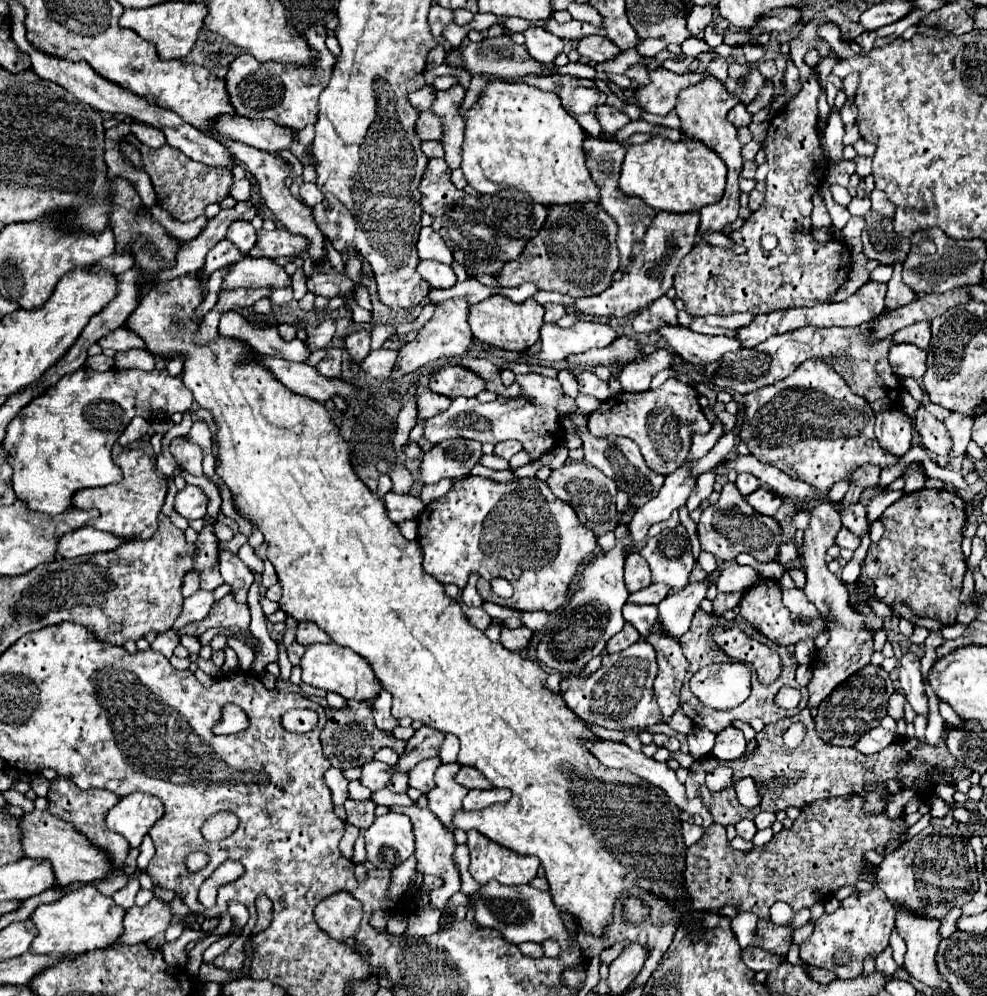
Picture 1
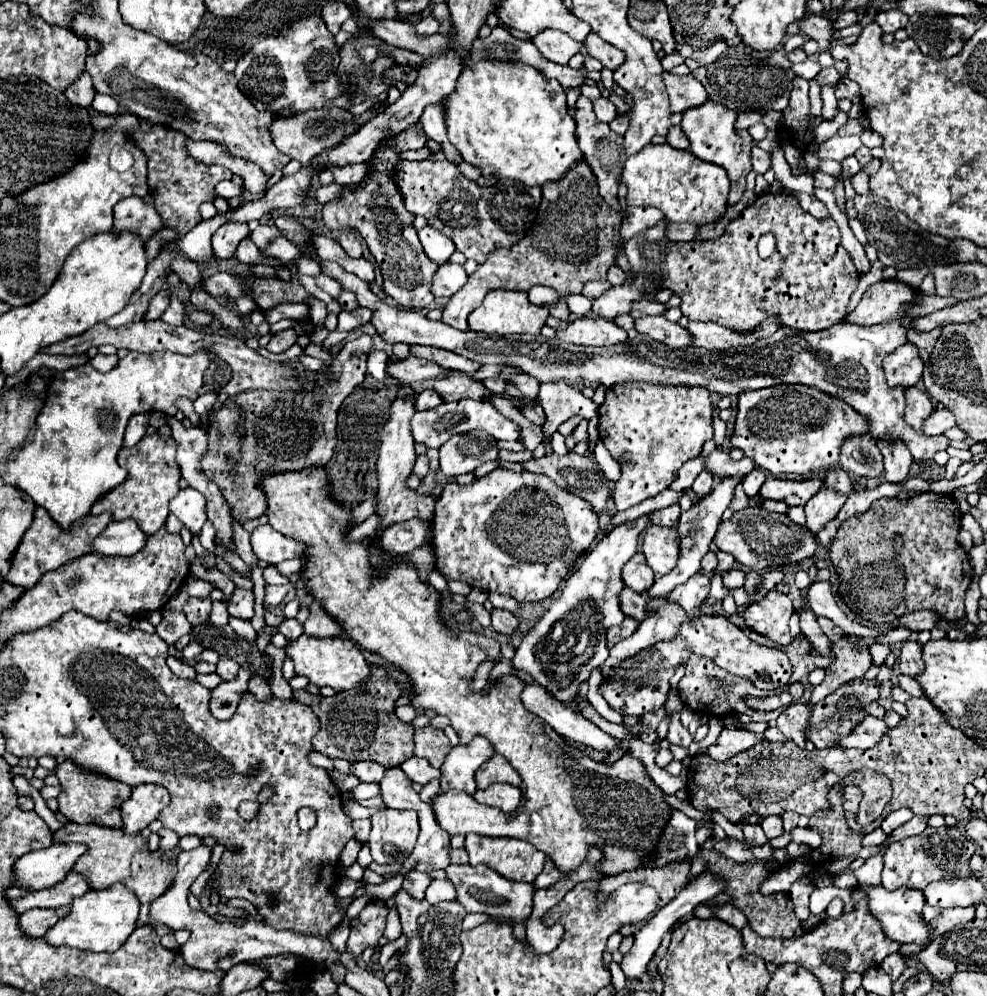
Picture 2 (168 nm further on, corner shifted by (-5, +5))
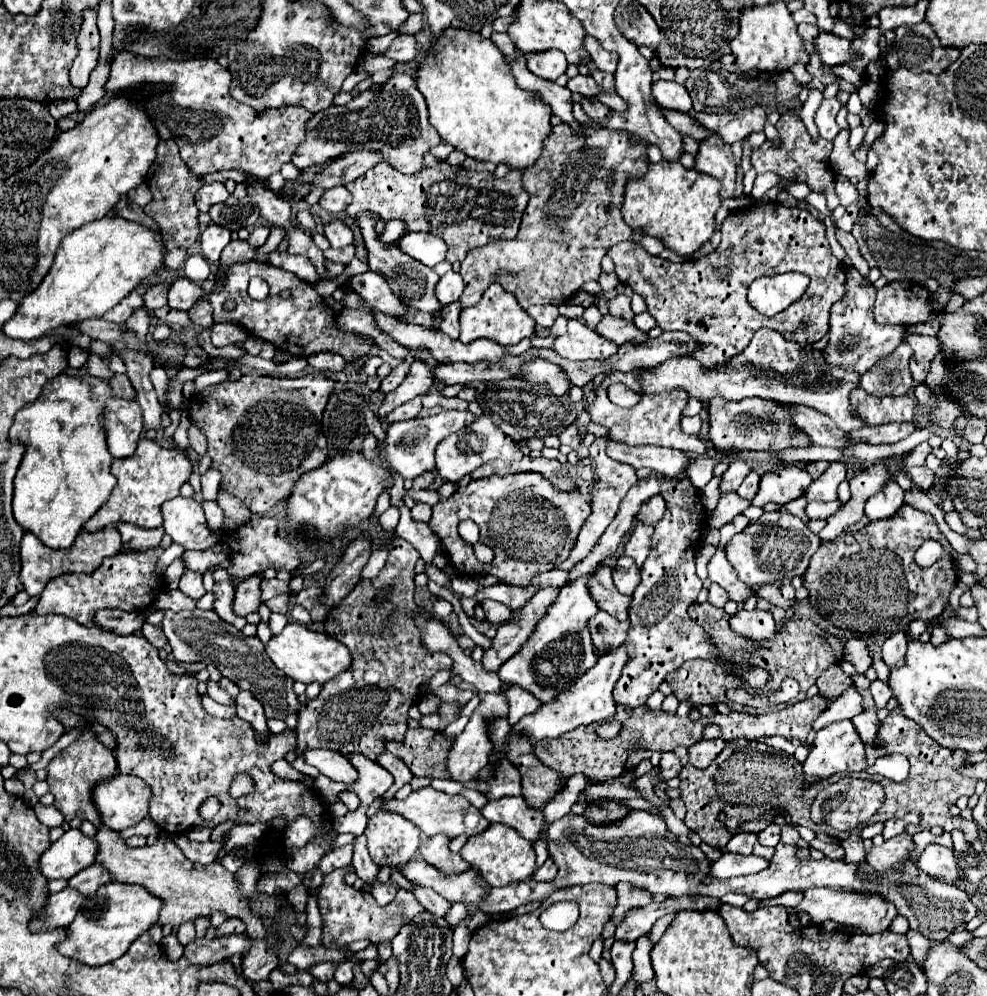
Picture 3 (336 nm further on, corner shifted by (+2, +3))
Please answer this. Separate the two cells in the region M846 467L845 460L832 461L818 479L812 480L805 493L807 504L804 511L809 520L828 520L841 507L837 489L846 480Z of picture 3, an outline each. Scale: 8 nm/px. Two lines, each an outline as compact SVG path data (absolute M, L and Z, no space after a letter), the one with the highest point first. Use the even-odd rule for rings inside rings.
M845 460L830 462L828 469L818 479L813 479L808 490L806 490L807 502L831 502L837 500L837 489L840 483L846 480L846 467Z
M838 499L831 502L810 501L807 502L804 511L809 520L828 520L830 515L834 515L838 511L841 504Z

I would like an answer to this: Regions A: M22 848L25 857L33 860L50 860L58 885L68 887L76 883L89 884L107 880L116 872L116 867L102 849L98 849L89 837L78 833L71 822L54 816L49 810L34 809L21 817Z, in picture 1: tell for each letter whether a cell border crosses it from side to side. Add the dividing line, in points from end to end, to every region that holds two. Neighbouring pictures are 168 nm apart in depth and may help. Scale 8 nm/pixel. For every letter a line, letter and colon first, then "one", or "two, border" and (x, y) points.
A: one

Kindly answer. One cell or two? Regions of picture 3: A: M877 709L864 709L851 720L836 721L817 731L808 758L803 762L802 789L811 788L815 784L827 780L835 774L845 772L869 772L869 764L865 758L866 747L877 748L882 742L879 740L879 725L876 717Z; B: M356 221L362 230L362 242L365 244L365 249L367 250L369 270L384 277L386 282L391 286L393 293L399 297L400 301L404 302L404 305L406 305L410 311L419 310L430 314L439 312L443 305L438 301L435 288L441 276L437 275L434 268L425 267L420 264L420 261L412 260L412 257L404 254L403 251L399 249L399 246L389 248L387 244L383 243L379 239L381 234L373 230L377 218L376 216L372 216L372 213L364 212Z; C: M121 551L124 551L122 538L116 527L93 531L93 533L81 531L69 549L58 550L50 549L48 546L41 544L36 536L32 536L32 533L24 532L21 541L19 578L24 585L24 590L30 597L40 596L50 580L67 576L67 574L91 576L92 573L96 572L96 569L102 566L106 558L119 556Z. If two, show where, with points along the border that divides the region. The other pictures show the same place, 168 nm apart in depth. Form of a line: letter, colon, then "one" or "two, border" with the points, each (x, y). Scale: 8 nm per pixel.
A: two, border (851, 720), (856, 734), (866, 746)
B: one
C: one

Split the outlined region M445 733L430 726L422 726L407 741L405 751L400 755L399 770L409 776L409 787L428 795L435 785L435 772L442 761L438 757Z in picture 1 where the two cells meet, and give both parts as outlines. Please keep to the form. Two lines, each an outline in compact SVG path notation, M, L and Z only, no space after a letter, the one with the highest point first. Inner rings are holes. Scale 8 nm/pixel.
M422 726L407 741L405 751L400 755L399 770L407 773L422 760L438 757L445 733L430 726Z
M439 757L422 760L407 772L409 787L420 791L421 795L428 795L435 785L435 772L442 761Z

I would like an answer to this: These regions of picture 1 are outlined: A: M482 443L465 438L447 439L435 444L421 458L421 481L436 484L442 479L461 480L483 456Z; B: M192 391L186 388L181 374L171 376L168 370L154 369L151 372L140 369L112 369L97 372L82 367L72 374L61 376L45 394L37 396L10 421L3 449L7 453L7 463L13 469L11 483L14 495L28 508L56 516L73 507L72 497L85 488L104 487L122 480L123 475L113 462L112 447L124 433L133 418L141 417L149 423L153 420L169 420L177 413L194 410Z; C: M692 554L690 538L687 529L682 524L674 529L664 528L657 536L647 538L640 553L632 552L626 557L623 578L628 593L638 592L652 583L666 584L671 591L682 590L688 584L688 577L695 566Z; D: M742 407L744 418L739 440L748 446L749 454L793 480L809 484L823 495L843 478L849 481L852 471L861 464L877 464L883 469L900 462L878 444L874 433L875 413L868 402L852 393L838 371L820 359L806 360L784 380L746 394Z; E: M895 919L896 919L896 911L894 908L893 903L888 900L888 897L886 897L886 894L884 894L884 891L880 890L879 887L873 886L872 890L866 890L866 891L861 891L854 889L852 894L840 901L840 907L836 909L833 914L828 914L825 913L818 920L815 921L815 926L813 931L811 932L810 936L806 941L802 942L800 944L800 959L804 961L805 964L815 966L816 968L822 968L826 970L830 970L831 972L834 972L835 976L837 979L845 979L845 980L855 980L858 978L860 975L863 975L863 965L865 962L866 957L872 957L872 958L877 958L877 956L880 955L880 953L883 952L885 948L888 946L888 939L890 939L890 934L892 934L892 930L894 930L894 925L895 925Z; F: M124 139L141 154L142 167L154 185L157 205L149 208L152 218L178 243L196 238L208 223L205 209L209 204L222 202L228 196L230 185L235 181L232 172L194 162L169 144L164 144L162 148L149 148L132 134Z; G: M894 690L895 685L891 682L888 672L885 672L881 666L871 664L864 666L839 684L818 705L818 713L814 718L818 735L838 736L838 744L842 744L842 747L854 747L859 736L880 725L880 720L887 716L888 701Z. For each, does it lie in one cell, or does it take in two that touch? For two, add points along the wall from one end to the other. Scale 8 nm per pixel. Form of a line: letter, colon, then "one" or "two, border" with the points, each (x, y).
A: one
B: one
C: two, border (639, 553), (649, 567), (650, 577), (653, 582)
D: one
E: one
F: two, border (157, 205), (171, 217), (180, 221), (188, 221), (195, 219), (199, 215), (204, 215)
G: one

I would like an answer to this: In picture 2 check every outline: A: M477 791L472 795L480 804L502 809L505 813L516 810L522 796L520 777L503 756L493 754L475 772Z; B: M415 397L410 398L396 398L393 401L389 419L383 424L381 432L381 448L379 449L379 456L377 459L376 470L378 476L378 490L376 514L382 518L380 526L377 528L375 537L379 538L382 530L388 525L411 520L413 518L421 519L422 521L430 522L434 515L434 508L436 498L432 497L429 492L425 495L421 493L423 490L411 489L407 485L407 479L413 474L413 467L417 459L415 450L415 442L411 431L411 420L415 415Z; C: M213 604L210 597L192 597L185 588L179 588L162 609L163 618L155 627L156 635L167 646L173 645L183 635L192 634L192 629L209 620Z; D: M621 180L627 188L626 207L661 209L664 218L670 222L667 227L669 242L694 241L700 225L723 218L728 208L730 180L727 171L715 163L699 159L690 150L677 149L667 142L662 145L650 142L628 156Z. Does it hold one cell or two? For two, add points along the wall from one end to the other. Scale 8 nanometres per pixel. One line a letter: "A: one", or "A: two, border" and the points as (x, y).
A: two, border (518, 786), (509, 782), (494, 782), (478, 790)
B: one
C: two, border (190, 596), (184, 605), (183, 612), (193, 628)
D: two, border (670, 222), (687, 221), (699, 225)

